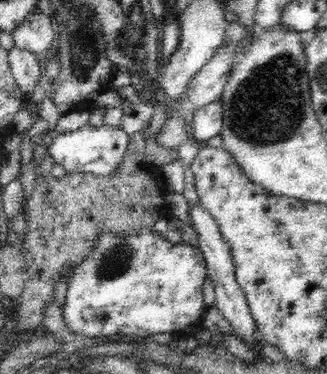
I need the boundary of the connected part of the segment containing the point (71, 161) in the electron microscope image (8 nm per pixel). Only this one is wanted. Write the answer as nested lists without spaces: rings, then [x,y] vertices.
[[[103,124],[100,127],[83,126],[75,131],[58,134],[58,137],[47,146],[50,157],[64,167],[64,171],[70,174],[90,174],[94,178],[108,178],[118,173],[122,165],[124,153],[128,149],[129,135],[119,127]]]

